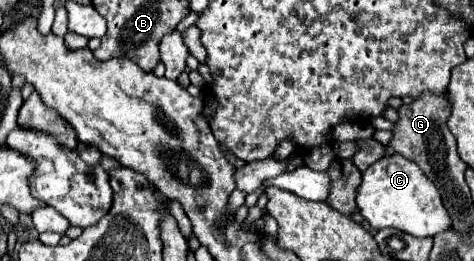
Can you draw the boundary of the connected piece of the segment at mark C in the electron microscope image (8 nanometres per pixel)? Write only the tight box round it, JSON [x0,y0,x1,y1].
[356,153,452,237]

